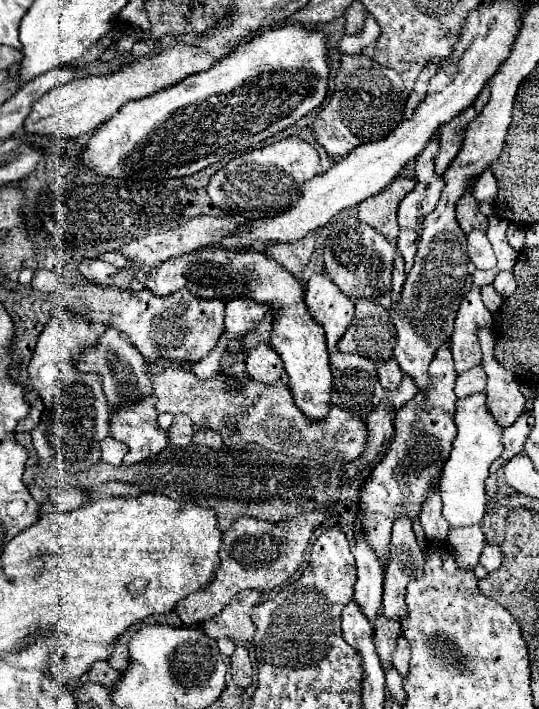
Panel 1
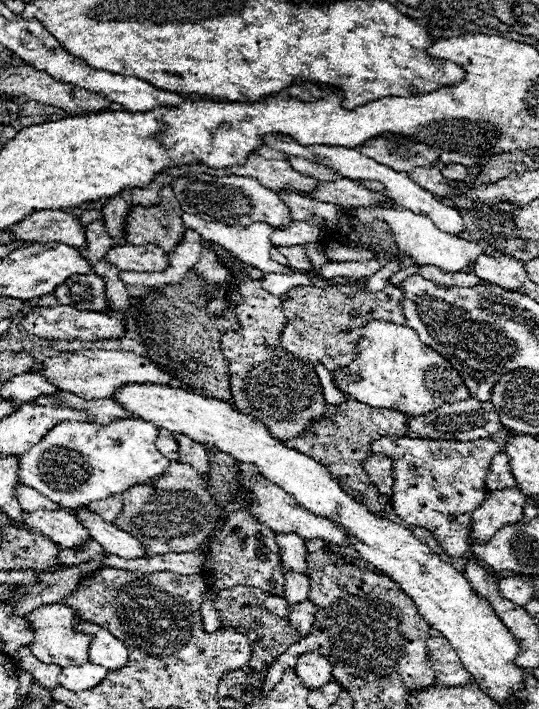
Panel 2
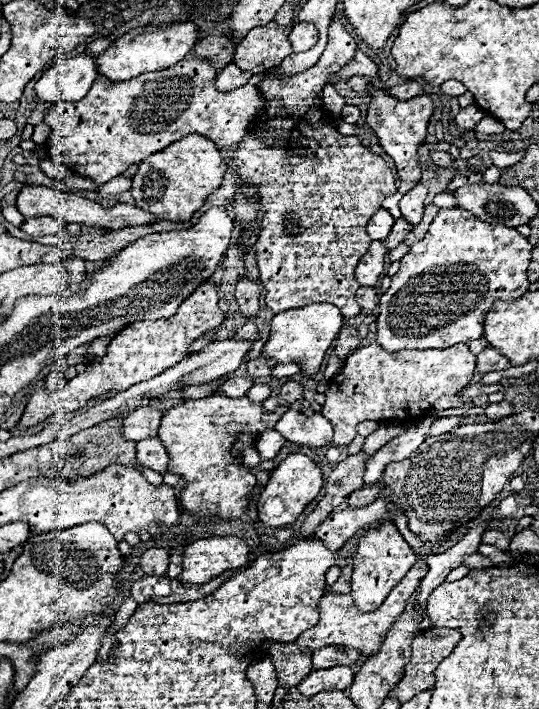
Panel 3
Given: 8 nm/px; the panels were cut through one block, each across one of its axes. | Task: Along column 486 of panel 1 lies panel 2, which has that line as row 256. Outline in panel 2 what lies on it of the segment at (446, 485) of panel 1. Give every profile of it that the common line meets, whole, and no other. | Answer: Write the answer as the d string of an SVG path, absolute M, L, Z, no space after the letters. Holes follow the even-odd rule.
M362 207L355 208L356 217L366 222L371 218L380 219L389 224L390 230L394 232L396 236L396 244L398 244L398 250L404 252L408 258L412 258L414 262L418 262L420 266L424 264L434 264L438 266L442 272L466 272L466 266L470 262L474 262L480 254L484 254L484 250L474 244L474 242L468 242L464 238L458 238L458 236L452 236L448 232L442 232L428 216L422 216L422 214L414 214L412 210L408 208L373 208L366 209Z

